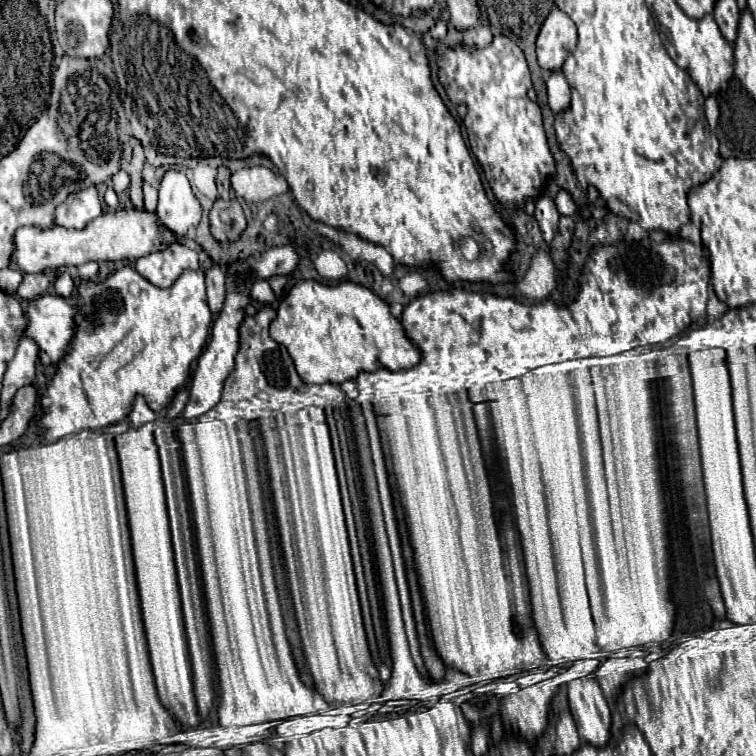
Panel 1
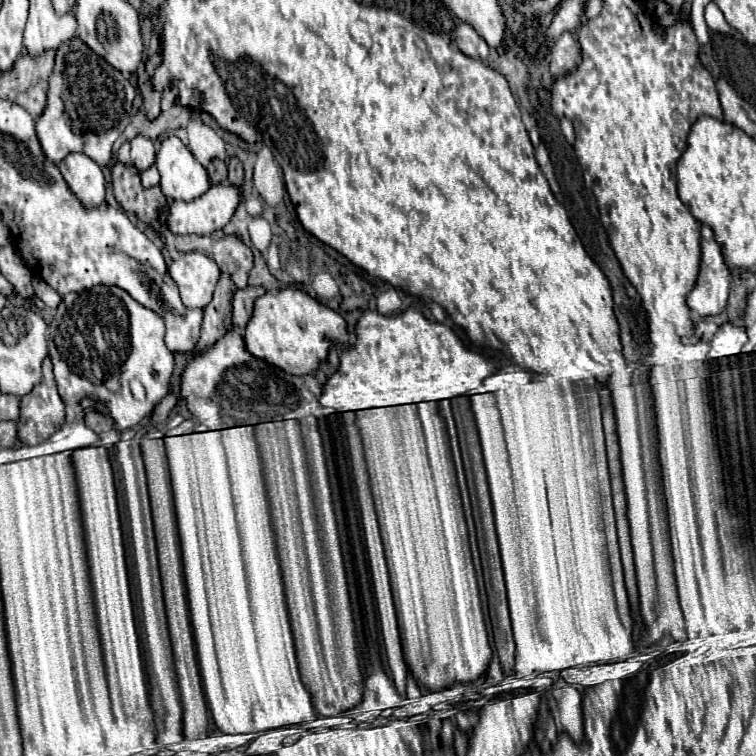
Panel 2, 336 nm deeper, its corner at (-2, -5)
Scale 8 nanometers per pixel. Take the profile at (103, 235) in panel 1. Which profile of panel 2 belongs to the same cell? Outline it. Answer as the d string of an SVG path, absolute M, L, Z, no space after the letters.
M220 183L220 185L212 185L202 197L190 203L170 201L164 209L158 211L158 221L166 225L174 235L212 235L230 221L238 203L240 203L240 191L234 189L232 185Z

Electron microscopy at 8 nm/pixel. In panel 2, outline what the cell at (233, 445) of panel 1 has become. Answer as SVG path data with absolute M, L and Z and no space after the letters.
M254 426L164 437L164 443L176 501L174 507L199 670L216 727L222 733L260 734L258 731L316 719L312 695L300 679Z

